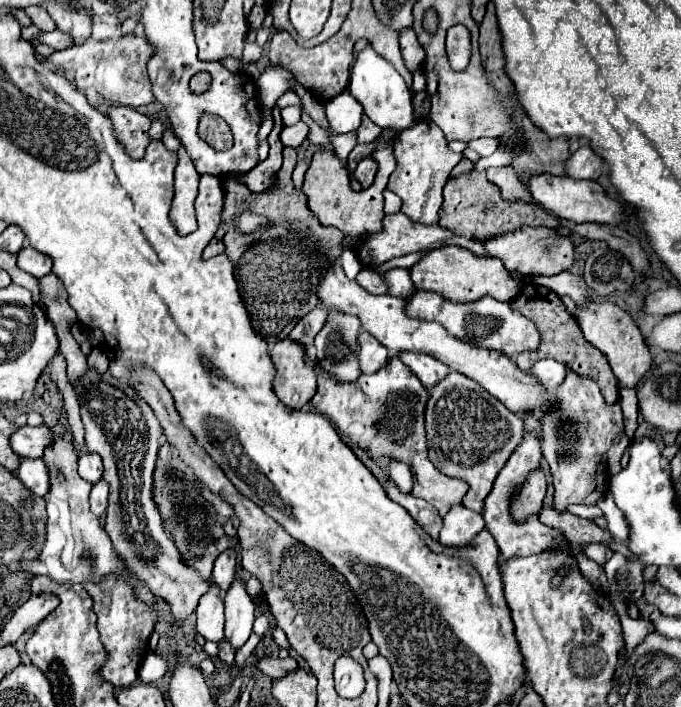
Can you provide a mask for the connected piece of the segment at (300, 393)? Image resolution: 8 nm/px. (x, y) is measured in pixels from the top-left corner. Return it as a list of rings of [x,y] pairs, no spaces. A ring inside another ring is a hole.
[[[289,339],[279,341],[271,351],[271,361],[275,365],[273,391],[281,403],[291,409],[303,409],[315,395],[315,361],[307,357],[303,347],[291,343]]]

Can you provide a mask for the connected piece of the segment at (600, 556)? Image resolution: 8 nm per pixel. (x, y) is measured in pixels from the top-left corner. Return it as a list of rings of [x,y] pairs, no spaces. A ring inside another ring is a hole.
[[[591,543],[591,545],[585,545],[585,555],[589,557],[589,559],[593,559],[595,563],[599,563],[599,565],[605,565],[609,559],[611,559],[611,555],[613,555],[613,551],[607,547],[607,545],[601,545],[601,543]]]

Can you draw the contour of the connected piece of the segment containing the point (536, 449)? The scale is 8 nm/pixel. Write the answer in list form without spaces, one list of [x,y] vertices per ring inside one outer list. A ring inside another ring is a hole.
[[[527,433],[523,443],[517,447],[515,455],[511,455],[511,459],[507,461],[507,465],[501,469],[501,473],[497,475],[491,493],[485,497],[485,505],[483,505],[483,519],[485,519],[485,527],[487,531],[493,535],[493,539],[499,545],[501,551],[501,559],[507,561],[511,557],[523,557],[523,555],[533,555],[533,553],[541,553],[545,549],[553,549],[553,547],[561,547],[561,543],[565,541],[565,535],[559,529],[551,529],[547,525],[543,525],[537,515],[531,515],[527,521],[519,523],[511,517],[509,505],[511,505],[511,497],[515,493],[519,493],[523,489],[523,483],[527,481],[529,473],[533,473],[539,467],[541,461],[541,443],[535,435]]]

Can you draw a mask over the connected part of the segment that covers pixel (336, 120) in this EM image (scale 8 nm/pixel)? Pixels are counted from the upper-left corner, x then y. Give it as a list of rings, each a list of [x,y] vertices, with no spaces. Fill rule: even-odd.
[[[343,91],[341,95],[325,103],[325,115],[329,121],[329,133],[339,135],[357,131],[363,109],[359,107],[359,103],[355,103],[355,99],[351,99],[351,95],[347,95],[347,91]]]

